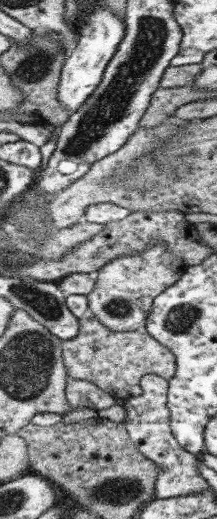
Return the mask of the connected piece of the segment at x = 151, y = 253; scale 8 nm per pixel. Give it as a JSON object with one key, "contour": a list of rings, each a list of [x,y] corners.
{"contour":[[[166,243],[150,245],[135,255],[124,255],[101,266],[94,290],[87,294],[89,314],[117,333],[143,330],[155,298],[172,286],[186,269]]]}

